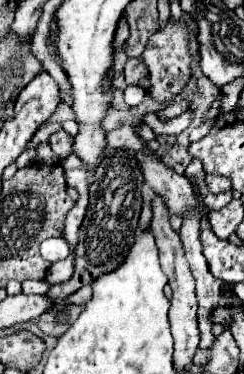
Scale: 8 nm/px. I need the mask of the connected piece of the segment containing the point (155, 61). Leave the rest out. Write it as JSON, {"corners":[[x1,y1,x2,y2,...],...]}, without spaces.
{"corners":[[168,18,168,24,164,28,156,30,154,36,150,36,150,40,146,42,146,48,140,56,140,60,144,62,144,66,148,70,148,78,150,78,150,88,146,88,146,92,158,104,170,102,188,84,188,80,192,76,192,54,188,50,188,44,190,44,190,32,188,32,186,24,182,24,180,20,176,22,172,18]]}

